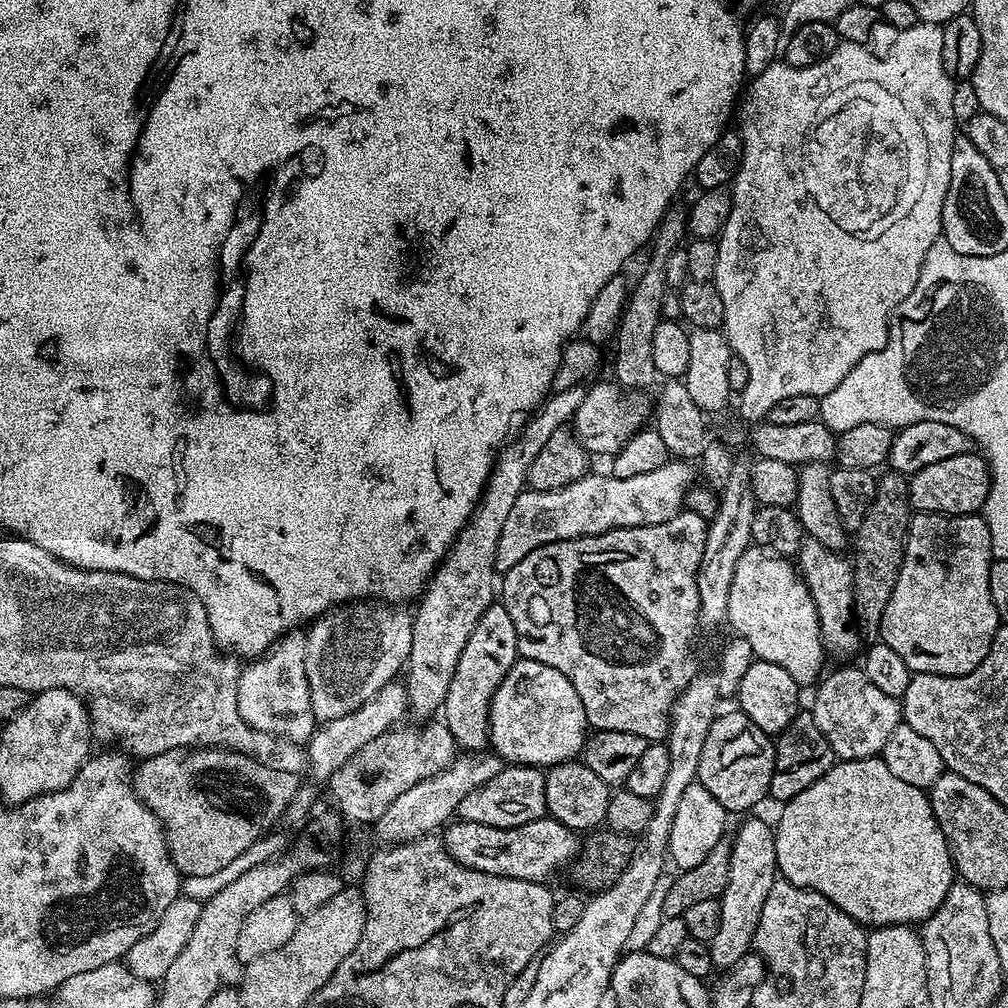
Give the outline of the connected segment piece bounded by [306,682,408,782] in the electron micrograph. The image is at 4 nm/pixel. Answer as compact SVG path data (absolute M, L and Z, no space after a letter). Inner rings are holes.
M393 682L382 686L374 698L370 698L358 710L342 714L342 718L323 721L306 744L306 768L312 771L316 780L331 781L333 774L350 759L355 752L362 750L366 742L378 738L383 732L391 732L401 723L408 712L408 690L403 683Z

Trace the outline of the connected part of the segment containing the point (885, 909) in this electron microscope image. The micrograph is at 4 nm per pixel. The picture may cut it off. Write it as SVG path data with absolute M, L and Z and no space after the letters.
M883 758L840 760L814 786L806 786L802 794L781 808L780 821L774 824L779 875L794 886L822 894L838 910L869 929L889 928L892 924L923 925L952 889L952 852L934 818L927 791L902 782Z

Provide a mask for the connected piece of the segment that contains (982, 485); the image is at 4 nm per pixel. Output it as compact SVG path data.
M966 451L960 456L946 458L946 462L934 462L934 466L918 470L908 480L908 503L916 512L938 512L942 516L979 513L990 494L992 474L983 455L972 455L971 451Z

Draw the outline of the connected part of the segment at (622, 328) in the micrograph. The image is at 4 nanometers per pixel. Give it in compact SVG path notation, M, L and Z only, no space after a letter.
M670 210L664 215L660 227L654 236L652 257L640 278L631 285L628 303L620 315L620 326L616 330L614 345L616 344L616 376L615 383L624 390L648 390L652 383L658 380L658 373L654 366L654 329L662 319L660 312L664 308L664 292L669 291L666 282L666 264L670 254L674 254L685 243L684 236L688 232L687 211Z

